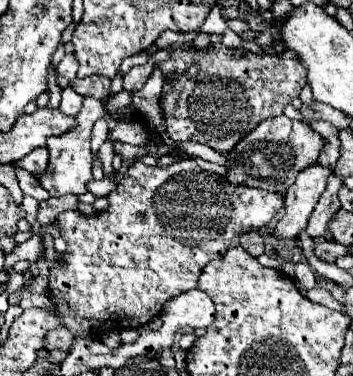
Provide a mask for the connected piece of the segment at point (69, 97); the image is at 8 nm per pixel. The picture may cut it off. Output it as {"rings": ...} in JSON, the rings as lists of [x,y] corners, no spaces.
{"rings":[[[70,86],[62,90],[62,102],[60,102],[60,112],[68,114],[68,116],[76,116],[78,110],[82,106],[82,96],[76,94]]]}

